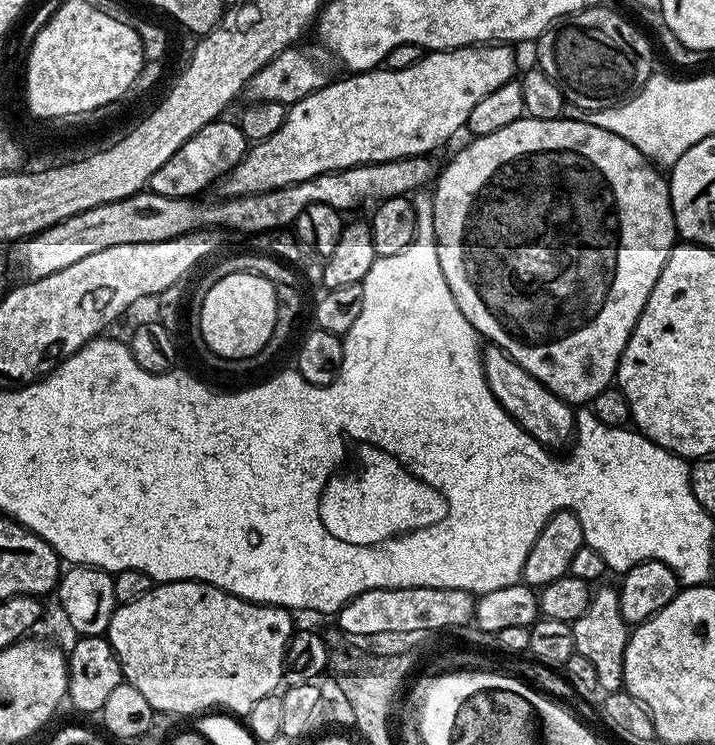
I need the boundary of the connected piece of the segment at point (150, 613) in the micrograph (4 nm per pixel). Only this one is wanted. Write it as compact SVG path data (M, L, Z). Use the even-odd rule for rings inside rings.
M171 580L168 584L157 583L148 592L134 598L133 601L121 603L110 618L110 626L106 635L108 641L114 646L116 657L120 659L124 680L135 686L157 713L177 712L180 716L192 716L195 712L204 714L209 710L227 710L232 714L246 714L250 710L250 706L254 706L254 702L273 695L281 687L284 679L284 655L294 631L292 616L293 613L287 608L278 608L274 604L253 604L250 600L243 600L241 596L223 592L221 588L216 588L212 584L203 584L200 580Z

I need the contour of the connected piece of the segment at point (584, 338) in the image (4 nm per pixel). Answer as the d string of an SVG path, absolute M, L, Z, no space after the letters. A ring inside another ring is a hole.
M559 118L549 123L521 122L498 130L498 134L477 136L471 142L473 144L466 145L445 168L439 169L434 180L434 234L438 266L442 266L446 286L450 286L454 302L458 302L458 310L466 314L470 326L474 326L474 330L485 341L497 344L506 355L514 358L514 362L518 362L518 366L522 366L522 370L534 374L542 386L569 404L587 405L601 390L613 383L620 355L624 352L626 342L650 298L650 290L654 290L654 282L658 282L658 274L662 274L662 266L666 266L668 254L677 239L667 179L663 175L660 177L648 157L630 146L630 142L618 138L618 134L610 134L610 130L602 130L581 120Z

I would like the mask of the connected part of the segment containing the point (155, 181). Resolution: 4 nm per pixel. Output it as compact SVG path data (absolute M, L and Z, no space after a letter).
M228 118L211 120L198 134L194 134L148 180L148 188L163 196L179 196L181 198L199 197L199 192L204 192L208 187L215 185L224 179L228 173L242 162L242 158L248 152L250 141L245 138L239 123L228 121Z

